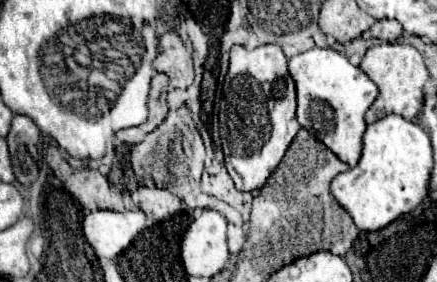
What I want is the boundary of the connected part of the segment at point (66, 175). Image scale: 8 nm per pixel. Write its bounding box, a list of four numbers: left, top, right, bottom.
[45,144,125,212]

